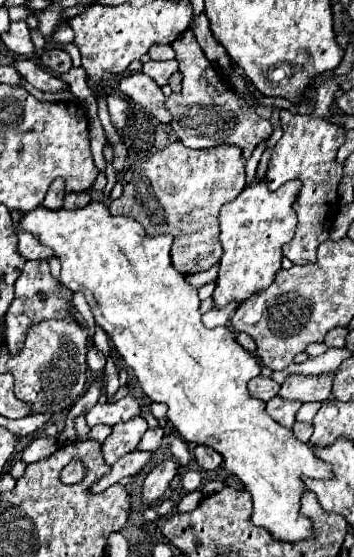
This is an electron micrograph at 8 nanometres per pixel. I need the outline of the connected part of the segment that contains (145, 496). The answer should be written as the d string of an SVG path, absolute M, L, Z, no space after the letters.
M161 461L143 481L143 491L141 491L141 507L149 507L153 501L157 501L169 487L171 479L177 473L177 463L175 461Z

